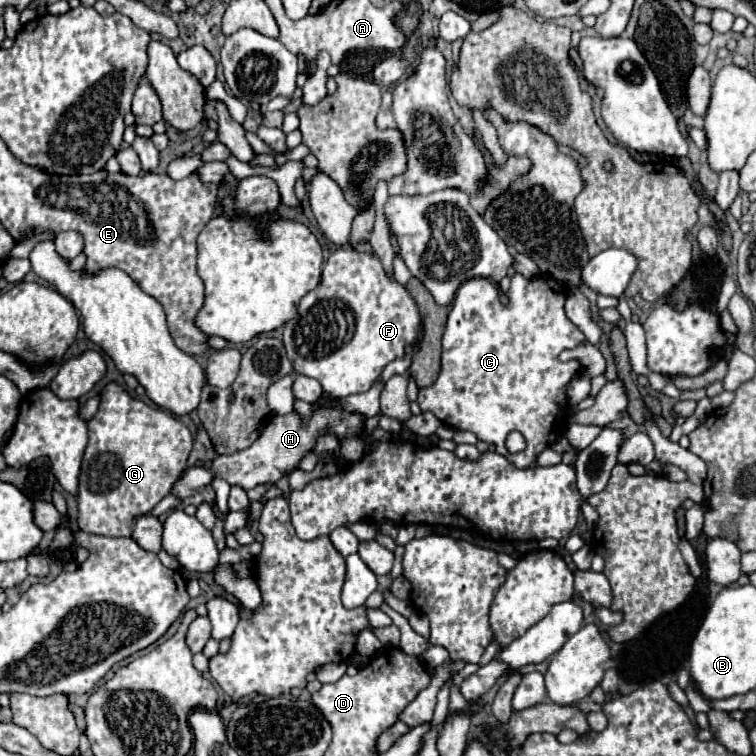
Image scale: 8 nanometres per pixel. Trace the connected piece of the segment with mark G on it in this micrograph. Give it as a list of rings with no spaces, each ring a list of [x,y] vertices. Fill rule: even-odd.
[[[118,383],[100,391],[98,413],[88,421],[88,447],[78,491],[78,527],[90,535],[130,537],[134,517],[148,513],[186,471],[192,451],[190,429],[172,413],[130,397]]]

